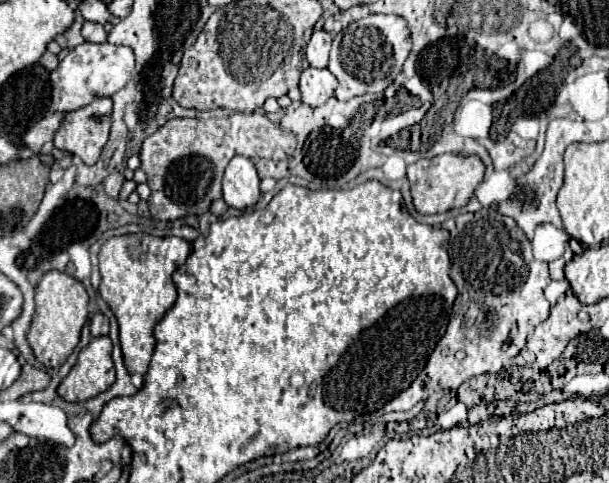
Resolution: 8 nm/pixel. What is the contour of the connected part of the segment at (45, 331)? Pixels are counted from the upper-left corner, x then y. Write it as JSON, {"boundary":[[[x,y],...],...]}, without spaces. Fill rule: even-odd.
{"boundary":[[[58,270],[46,272],[36,286],[36,312],[26,334],[26,340],[36,360],[42,362],[48,370],[58,370],[62,362],[70,356],[70,352],[76,348],[86,316],[88,316],[88,294],[84,286],[64,272]]]}

